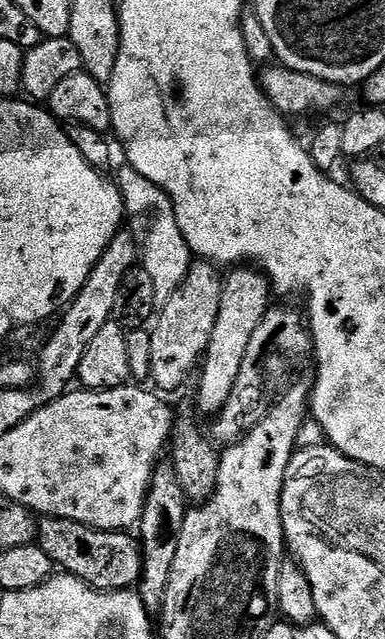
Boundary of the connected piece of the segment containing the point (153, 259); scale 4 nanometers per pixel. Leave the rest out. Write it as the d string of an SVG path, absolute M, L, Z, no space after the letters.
M122 166L115 175L115 183L121 190L121 197L125 199L126 213L133 212L157 212L161 211L157 217L149 224L149 233L146 234L145 240L143 236L143 267L147 270L147 274L151 274L153 285L155 285L155 294L157 295L158 305L163 305L169 301L171 294L175 294L175 290L179 290L179 286L187 278L189 267L195 263L193 251L187 246L187 238L183 238L183 230L179 230L179 222L173 216L172 207L159 186L155 186L155 182L151 182L147 178L143 178L143 174L139 174L139 170Z

